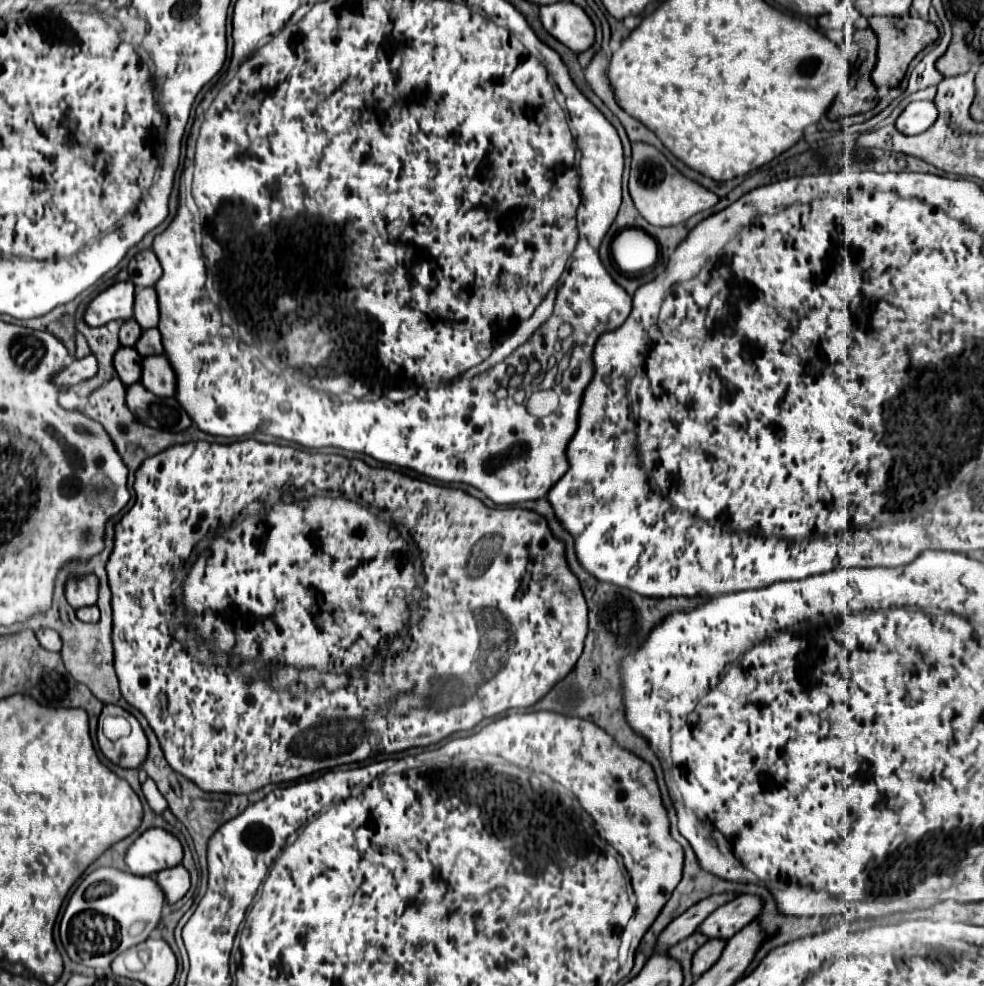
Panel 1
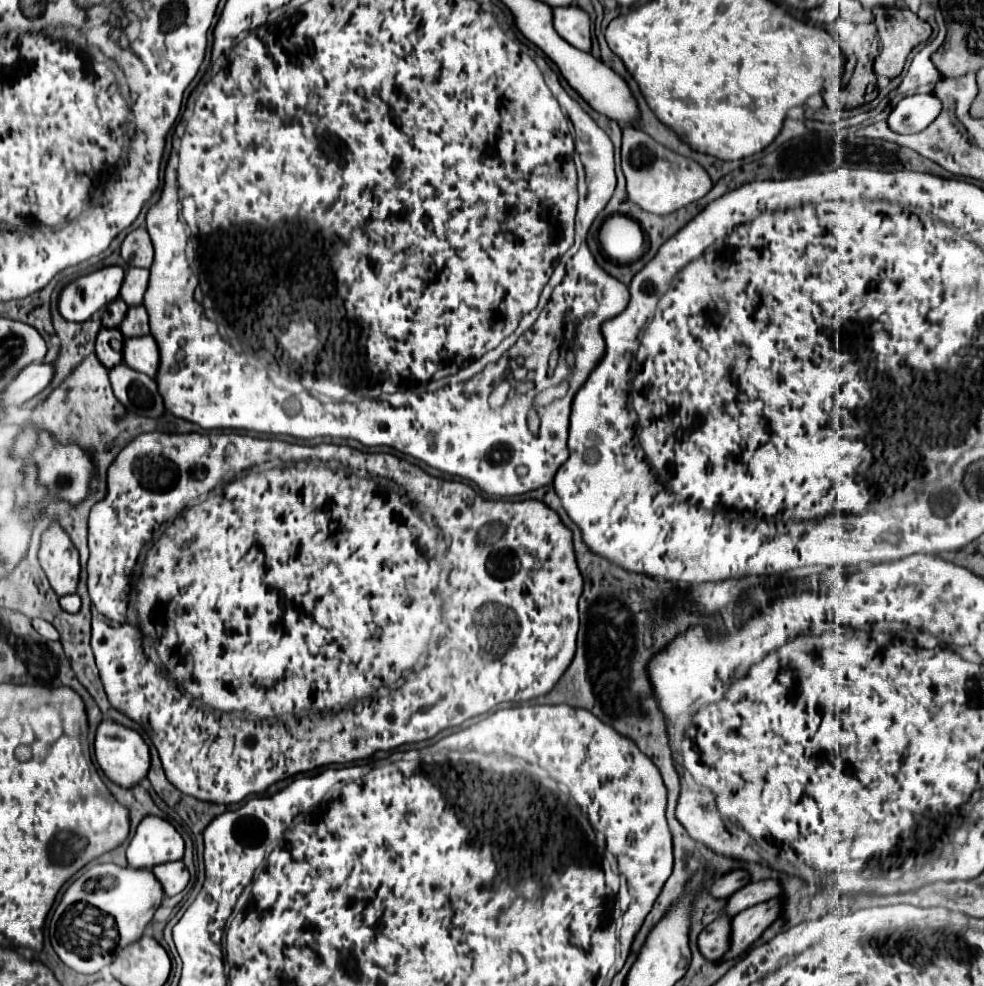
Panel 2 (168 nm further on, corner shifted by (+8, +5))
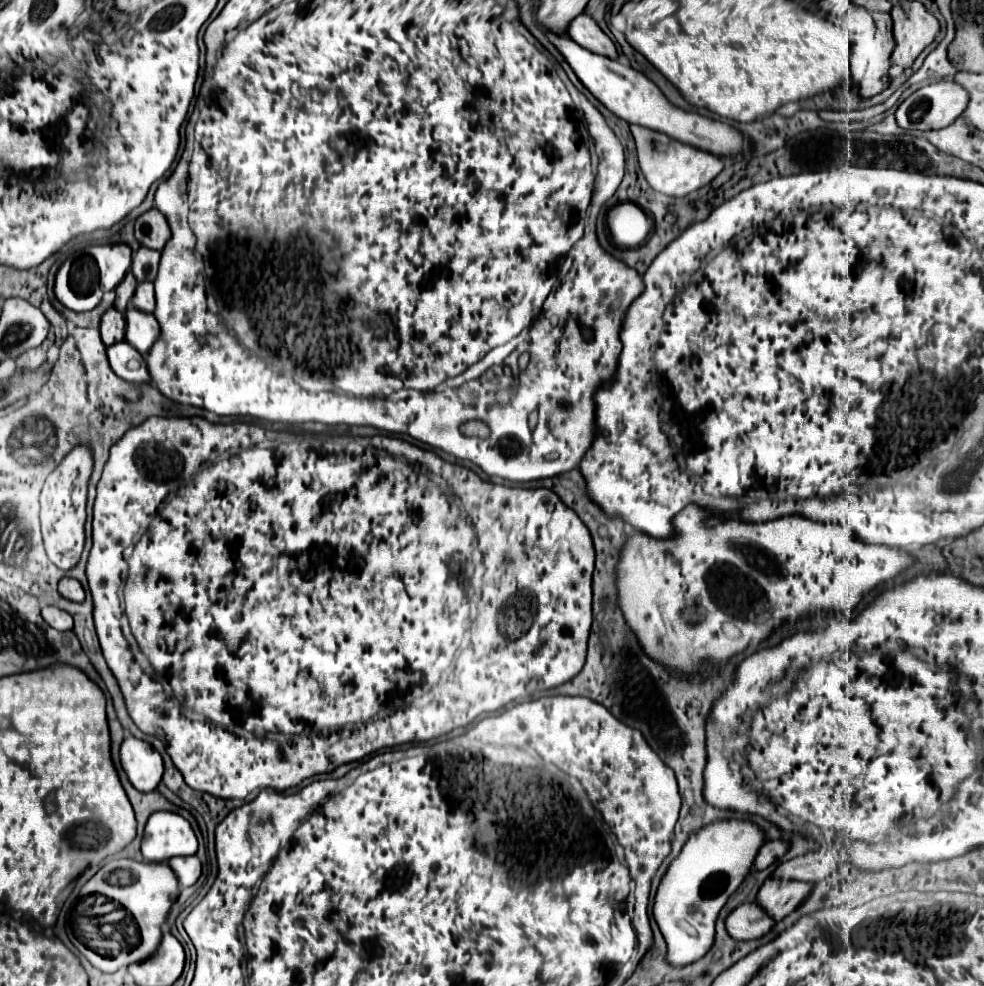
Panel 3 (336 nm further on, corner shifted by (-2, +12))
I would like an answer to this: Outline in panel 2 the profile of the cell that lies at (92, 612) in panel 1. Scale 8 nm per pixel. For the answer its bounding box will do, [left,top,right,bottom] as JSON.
[60,593,80,613]

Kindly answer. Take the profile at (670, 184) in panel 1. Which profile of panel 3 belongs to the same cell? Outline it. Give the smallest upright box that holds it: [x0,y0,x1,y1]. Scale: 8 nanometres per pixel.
[630,124,724,198]

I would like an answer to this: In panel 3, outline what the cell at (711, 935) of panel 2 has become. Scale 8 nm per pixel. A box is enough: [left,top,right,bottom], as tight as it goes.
[726,902,774,942]

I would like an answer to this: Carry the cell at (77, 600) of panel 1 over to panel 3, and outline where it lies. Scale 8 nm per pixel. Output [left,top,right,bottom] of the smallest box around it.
[40,446,92,570]

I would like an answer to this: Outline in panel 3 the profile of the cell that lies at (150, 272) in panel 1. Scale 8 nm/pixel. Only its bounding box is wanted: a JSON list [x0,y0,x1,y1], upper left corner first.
[134,208,170,252]

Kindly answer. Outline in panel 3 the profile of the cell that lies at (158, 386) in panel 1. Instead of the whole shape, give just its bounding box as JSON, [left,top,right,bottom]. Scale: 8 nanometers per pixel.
[126,310,160,356]

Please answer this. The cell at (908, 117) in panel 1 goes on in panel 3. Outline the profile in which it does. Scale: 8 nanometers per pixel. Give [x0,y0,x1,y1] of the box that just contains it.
[896,82,968,130]

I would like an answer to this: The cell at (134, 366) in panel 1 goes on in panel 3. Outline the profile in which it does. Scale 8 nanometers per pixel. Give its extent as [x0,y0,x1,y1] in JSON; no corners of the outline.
[100,310,126,346]

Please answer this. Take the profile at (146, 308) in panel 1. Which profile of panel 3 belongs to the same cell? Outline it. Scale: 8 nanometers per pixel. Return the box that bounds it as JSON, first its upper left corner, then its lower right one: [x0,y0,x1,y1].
[132,248,160,282]

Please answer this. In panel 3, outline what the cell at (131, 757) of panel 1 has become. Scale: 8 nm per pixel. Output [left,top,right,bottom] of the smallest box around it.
[120,734,164,792]

